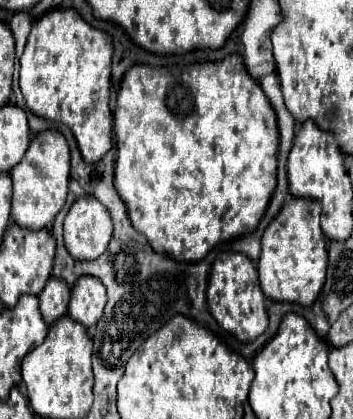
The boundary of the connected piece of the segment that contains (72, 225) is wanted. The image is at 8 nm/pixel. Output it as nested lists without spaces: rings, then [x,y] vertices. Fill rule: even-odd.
[[[91,194],[73,202],[65,216],[65,248],[77,260],[99,258],[113,234],[111,214]]]

